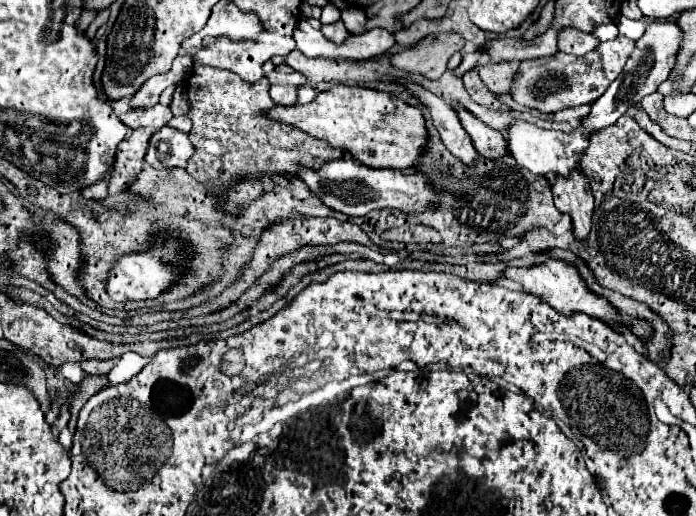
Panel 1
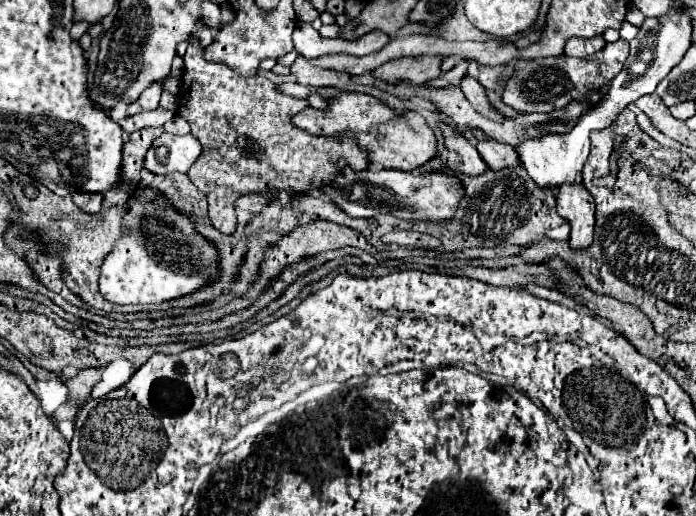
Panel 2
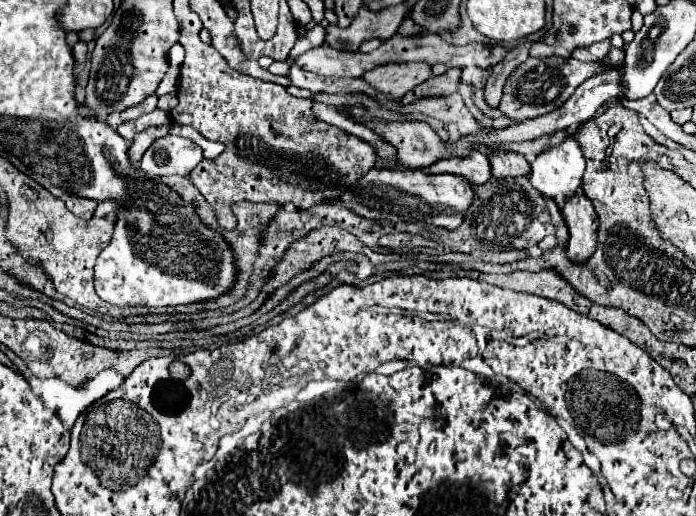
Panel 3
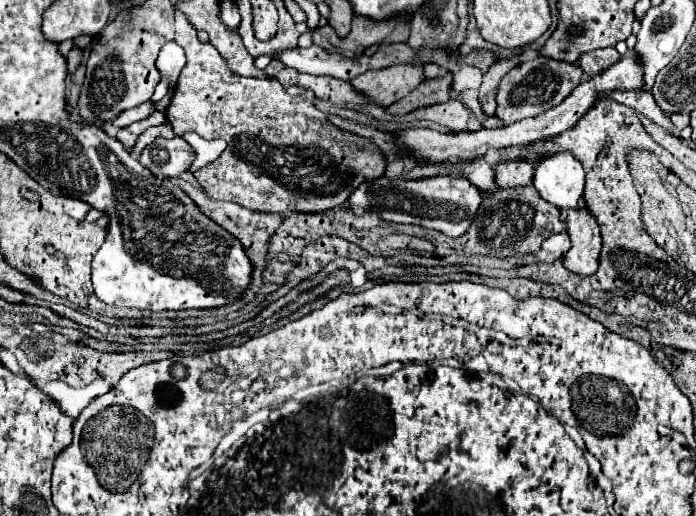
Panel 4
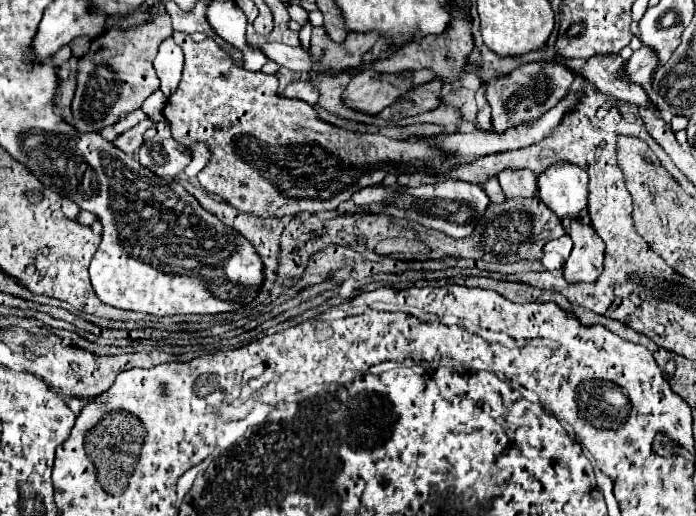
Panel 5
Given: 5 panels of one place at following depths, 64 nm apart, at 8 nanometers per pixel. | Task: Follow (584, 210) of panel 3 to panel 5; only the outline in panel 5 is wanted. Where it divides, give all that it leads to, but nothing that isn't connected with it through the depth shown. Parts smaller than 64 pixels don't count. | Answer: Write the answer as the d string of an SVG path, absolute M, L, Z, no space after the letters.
M572 220L568 234L574 242L572 254L564 266L564 278L570 284L594 284L604 270L604 242L596 236L594 228L582 220Z

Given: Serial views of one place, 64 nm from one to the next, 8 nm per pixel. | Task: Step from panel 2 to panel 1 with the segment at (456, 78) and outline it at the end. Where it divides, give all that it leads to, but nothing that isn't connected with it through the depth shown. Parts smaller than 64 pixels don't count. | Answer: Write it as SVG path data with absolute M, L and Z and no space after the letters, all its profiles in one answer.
M470 52L470 54L462 54L462 62L460 62L460 66L454 70L454 74L456 76L464 76L468 70L472 70L480 60L482 60L482 56L484 54L480 54L480 52Z

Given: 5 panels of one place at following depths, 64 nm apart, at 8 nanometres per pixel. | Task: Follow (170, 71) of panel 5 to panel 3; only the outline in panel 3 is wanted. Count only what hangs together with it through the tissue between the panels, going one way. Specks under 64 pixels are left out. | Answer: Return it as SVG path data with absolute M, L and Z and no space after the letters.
M174 44L168 52L166 52L166 60L172 68L180 68L182 60L184 60L185 51L184 48L180 48L180 44Z

